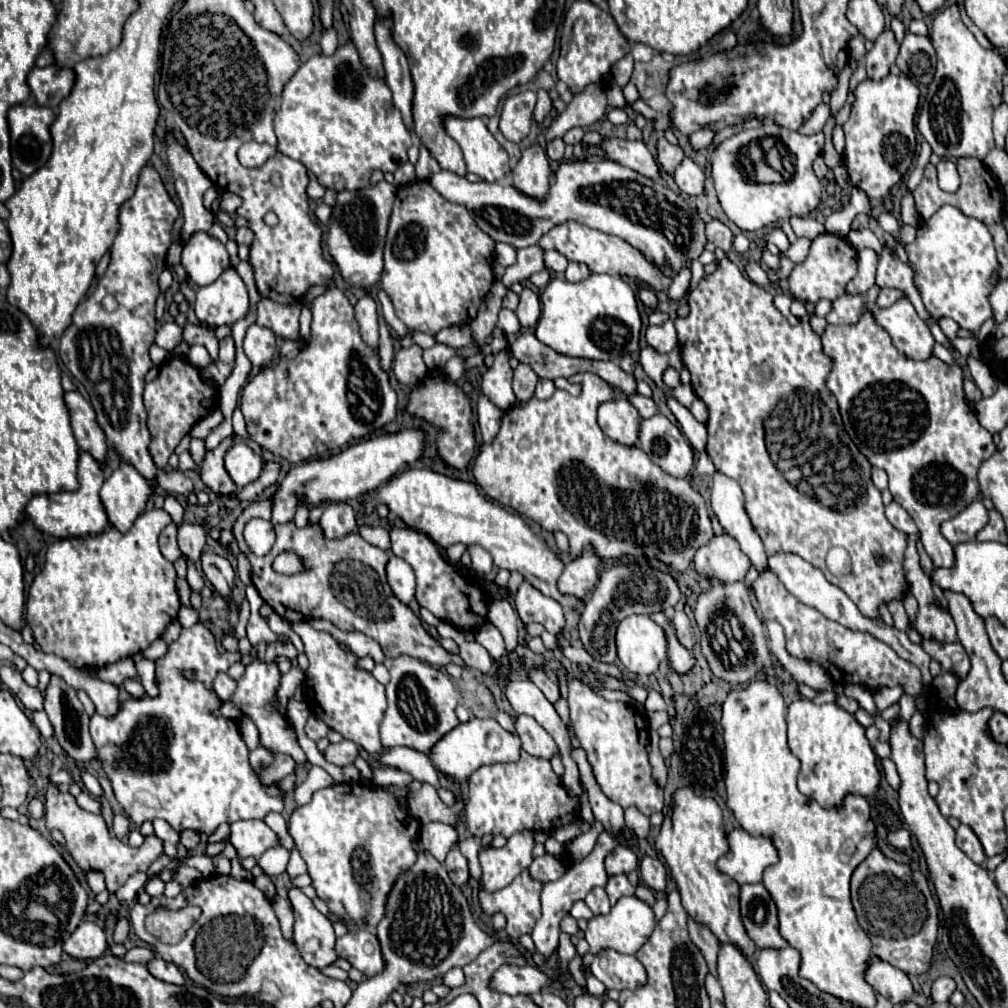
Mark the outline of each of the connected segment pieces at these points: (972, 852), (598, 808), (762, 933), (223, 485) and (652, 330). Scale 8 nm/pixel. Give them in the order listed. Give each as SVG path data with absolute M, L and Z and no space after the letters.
M961 824L961 826L957 828L957 838L955 838L955 842L957 842L957 846L959 846L975 864L983 864L983 862L985 862L983 846L981 846L979 838L975 836L975 832L973 832L969 826Z
M571 748L571 756L577 762L579 780L581 780L581 786L585 788L585 792L589 796L589 804L591 804L595 820L601 820L607 832L619 832L621 824L625 824L625 820L623 820L623 808L619 804L613 804L603 794L603 790L599 788L599 784L595 780L595 774L593 774L593 768L587 762L585 750L583 748Z
M763 884L741 886L741 920L759 948L785 948L777 930L777 906Z
M231 438L223 440L219 444L219 448L207 452L205 460L203 460L201 480L217 496L229 496L229 494L233 494L237 490L237 486L233 484L233 480L229 478L229 474L225 472L225 466L223 466L223 456L225 456L229 446L231 446Z
M667 320L663 326L649 326L647 332L647 344L651 348L657 348L661 354L669 354L671 350L677 348L677 332L671 320Z

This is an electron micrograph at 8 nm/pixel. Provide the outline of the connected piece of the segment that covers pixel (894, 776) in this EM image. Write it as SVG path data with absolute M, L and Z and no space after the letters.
M881 760L881 764L883 764L883 772L885 772L885 778L887 778L889 786L891 786L893 790L899 790L901 780L899 780L899 774L897 774L895 764L893 764L891 760Z

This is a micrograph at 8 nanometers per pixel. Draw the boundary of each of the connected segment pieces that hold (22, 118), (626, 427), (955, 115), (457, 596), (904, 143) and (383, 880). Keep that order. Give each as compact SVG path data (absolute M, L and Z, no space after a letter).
M17 104L9 110L9 130L11 130L11 158L13 166L23 174L29 176L39 170L51 156L51 134L49 126L53 124L55 114L47 106L37 104Z
M615 398L599 404L597 408L597 422L601 430L621 444L635 444L637 442L637 424L641 416L637 408L627 398Z
M957 4L943 8L933 22L929 34L937 52L935 76L929 84L927 100L921 108L917 128L941 156L975 156L979 160L995 146L991 132L993 110L1001 104L1001 78L1007 70L1005 60L993 50L983 48L975 36L965 28Z
M391 528L389 536L391 536L393 554L403 558L413 568L413 572L417 576L415 598L417 598L419 606L427 608L437 618L447 620L465 632L467 630L475 632L481 624L485 624L487 602L483 598L483 592L475 586L471 592L471 584L463 578L461 570L455 566L449 566L449 562L441 556L441 552L433 544L433 540L429 540L429 536L425 536L423 532L411 530L411 528Z
M905 74L875 82L865 78L855 88L855 102L851 106L851 116L843 124L845 132L845 152L843 162L847 166L849 182L863 190L871 200L883 200L889 190L903 180L913 164L915 156L915 112L919 104L919 88Z
M345 782L345 784L333 784L333 786L329 786L329 788L323 788L323 790L319 790L319 792L313 794L313 800L311 800L309 804L297 806L297 810L291 814L291 818L289 818L289 834L291 834L291 838L295 840L297 850L299 850L301 858L303 858L305 864L307 864L307 874L309 874L311 880L313 880L313 888L317 890L317 896L327 902L329 910L335 912L335 914L343 914L347 920L351 920L351 922L355 922L355 924L357 924L357 922L363 922L363 924L367 924L367 926L371 926L371 928L377 928L377 924L383 920L385 908L387 908L387 898L389 898L389 892L393 890L393 886L395 886L395 882L397 882L397 876L407 874L409 868L417 862L417 850L413 848L413 840L419 838L419 822L417 822L413 816L407 816L407 810L403 808L403 800L399 800L393 792L389 792L387 786L361 784L361 782L359 782L359 784L347 784L347 782Z

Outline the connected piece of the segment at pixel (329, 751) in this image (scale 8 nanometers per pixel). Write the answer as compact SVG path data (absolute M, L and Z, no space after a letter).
M341 740L339 744L329 744L323 752L323 758L337 766L351 764L355 760L355 756L357 756L357 746L351 740Z

